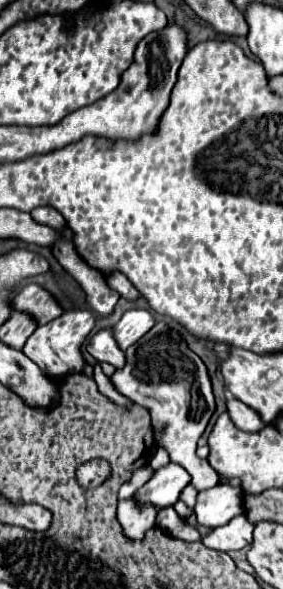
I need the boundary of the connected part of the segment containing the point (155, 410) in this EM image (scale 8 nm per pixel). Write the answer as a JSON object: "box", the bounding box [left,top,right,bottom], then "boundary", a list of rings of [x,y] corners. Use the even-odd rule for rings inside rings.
{"box":[109,321,219,491],"boundary":[[[163,321],[155,323],[149,333],[145,333],[135,345],[131,345],[125,357],[125,367],[117,369],[109,377],[113,387],[131,403],[149,409],[153,427],[163,431],[161,443],[167,449],[171,461],[183,465],[189,471],[189,475],[193,477],[191,485],[197,491],[215,487],[219,483],[217,471],[207,463],[207,459],[199,459],[195,455],[197,441],[215,411],[211,379],[201,357],[187,347],[179,331],[169,329]]]}

